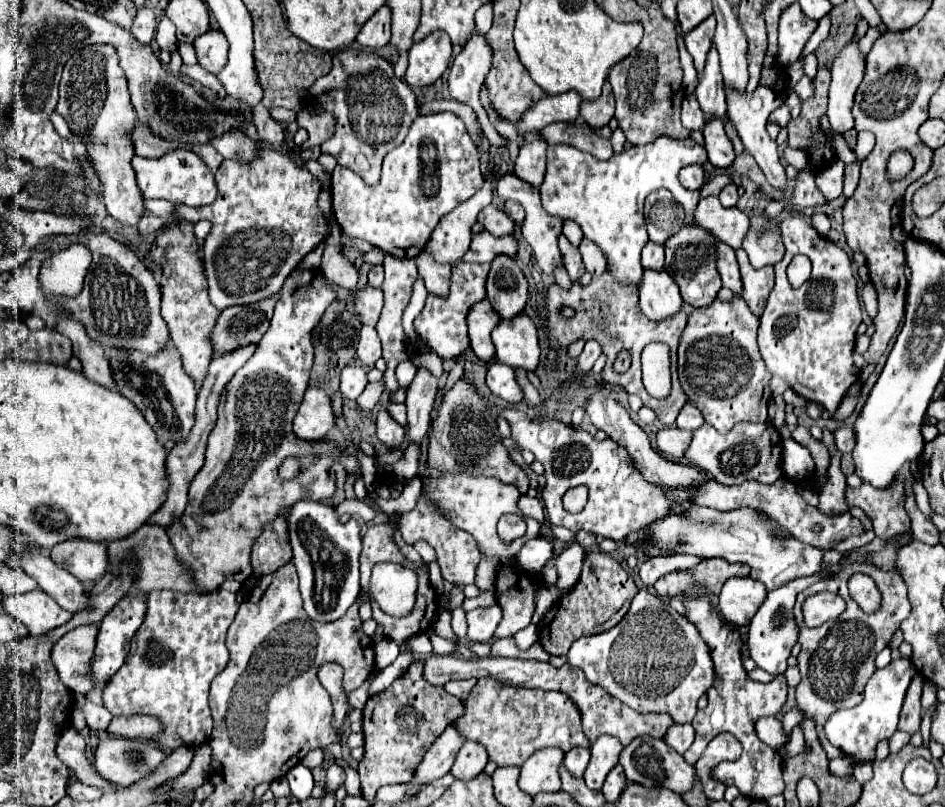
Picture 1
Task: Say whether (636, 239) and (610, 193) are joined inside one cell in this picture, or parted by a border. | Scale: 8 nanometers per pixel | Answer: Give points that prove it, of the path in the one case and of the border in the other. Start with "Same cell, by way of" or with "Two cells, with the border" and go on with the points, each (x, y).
Same cell, by way of (624, 217)

